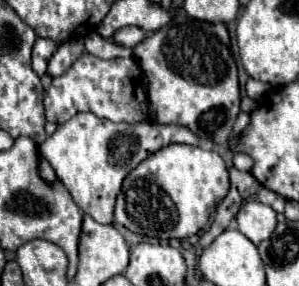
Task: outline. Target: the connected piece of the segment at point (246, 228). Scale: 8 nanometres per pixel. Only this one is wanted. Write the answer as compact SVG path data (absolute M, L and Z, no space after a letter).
M254 199L246 201L240 207L240 211L236 215L236 221L238 221L238 229L254 245L260 245L276 229L276 213L274 213L274 209L260 203L260 201L254 201Z

